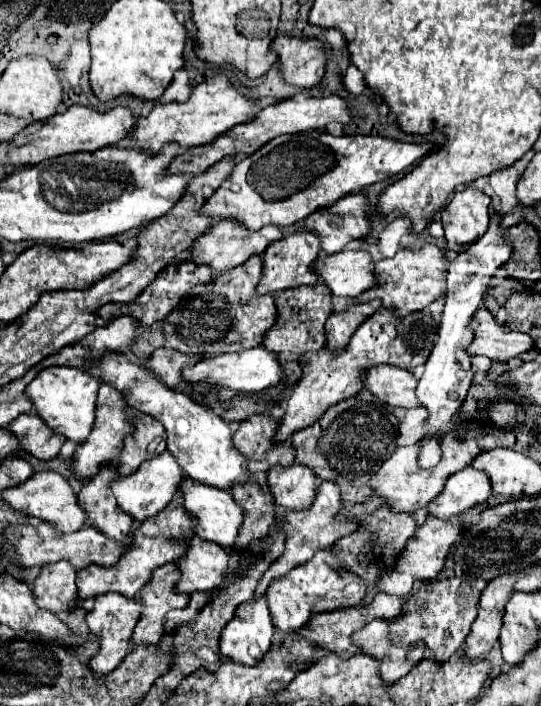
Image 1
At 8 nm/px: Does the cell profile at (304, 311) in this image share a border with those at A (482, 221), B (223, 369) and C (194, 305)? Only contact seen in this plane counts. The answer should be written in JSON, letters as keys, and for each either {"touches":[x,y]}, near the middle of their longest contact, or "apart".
{"A":"apart","B":{"touches":[278,360]},"C":{"touches":[274,322]}}

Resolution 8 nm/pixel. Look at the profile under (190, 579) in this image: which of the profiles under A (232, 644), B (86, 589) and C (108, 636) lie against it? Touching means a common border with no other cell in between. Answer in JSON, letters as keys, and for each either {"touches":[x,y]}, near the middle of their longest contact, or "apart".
{"A":"apart","B":{"touches":[186,547]},"C":"apart"}

